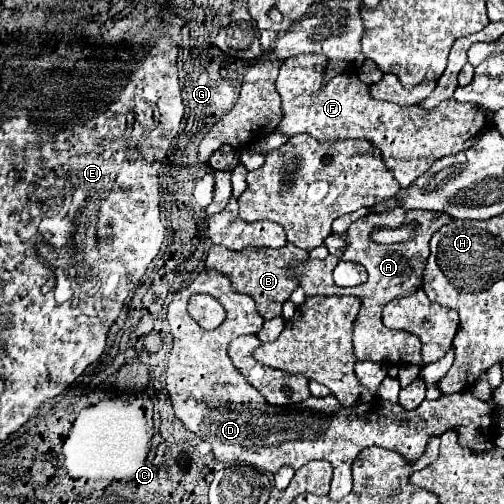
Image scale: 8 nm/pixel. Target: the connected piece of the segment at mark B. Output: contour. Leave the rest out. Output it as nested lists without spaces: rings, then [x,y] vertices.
[[[290,242],[284,248],[244,248],[244,252],[232,252],[224,246],[212,246],[206,258],[206,268],[218,270],[230,278],[232,288],[240,294],[250,294],[256,302],[256,310],[264,320],[272,320],[282,314],[282,304],[290,298],[292,290],[300,286],[300,280],[292,274],[292,268],[304,264],[310,254]]]

